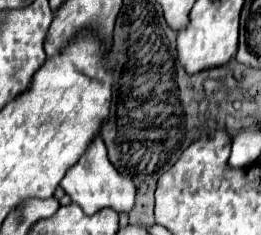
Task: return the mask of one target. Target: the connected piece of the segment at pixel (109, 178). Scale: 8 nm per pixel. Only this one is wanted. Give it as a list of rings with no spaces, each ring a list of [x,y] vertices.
[[[97,134],[89,142],[89,146],[87,146],[85,154],[79,158],[79,162],[73,168],[67,170],[65,178],[61,180],[61,188],[87,214],[93,214],[93,212],[97,212],[101,208],[107,208],[107,206],[113,208],[113,210],[117,210],[117,212],[129,212],[133,208],[133,204],[135,204],[135,184],[129,178],[123,178],[113,168],[113,164],[107,158],[107,148],[103,144],[101,134]]]

